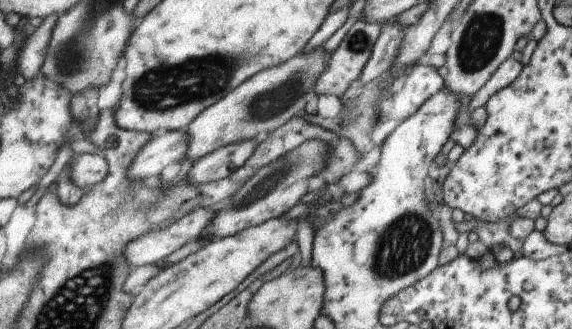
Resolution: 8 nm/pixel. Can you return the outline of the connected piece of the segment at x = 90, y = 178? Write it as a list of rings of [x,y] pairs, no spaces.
[[[100,153],[79,155],[71,165],[73,179],[83,189],[98,186],[110,175],[109,161]]]

